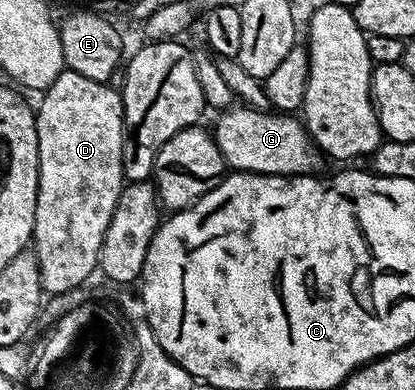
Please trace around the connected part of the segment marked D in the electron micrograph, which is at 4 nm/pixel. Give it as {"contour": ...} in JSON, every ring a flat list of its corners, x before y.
{"contour":[[63,69,49,84,47,90,42,91,43,98,37,105,35,115,35,127,37,128,37,140,39,141,39,191,37,192,37,208,35,209,35,233,33,235,33,249,39,261,39,272,43,293,47,296,64,294,70,290,78,290,84,285,83,281,92,273,96,273,99,264,99,249,105,236,105,228,109,228,109,220,113,216,113,208,117,208,117,196,123,191,125,179,123,176,123,96,120,91,114,90,105,82,89,80,89,76,81,76,72,70]]}

